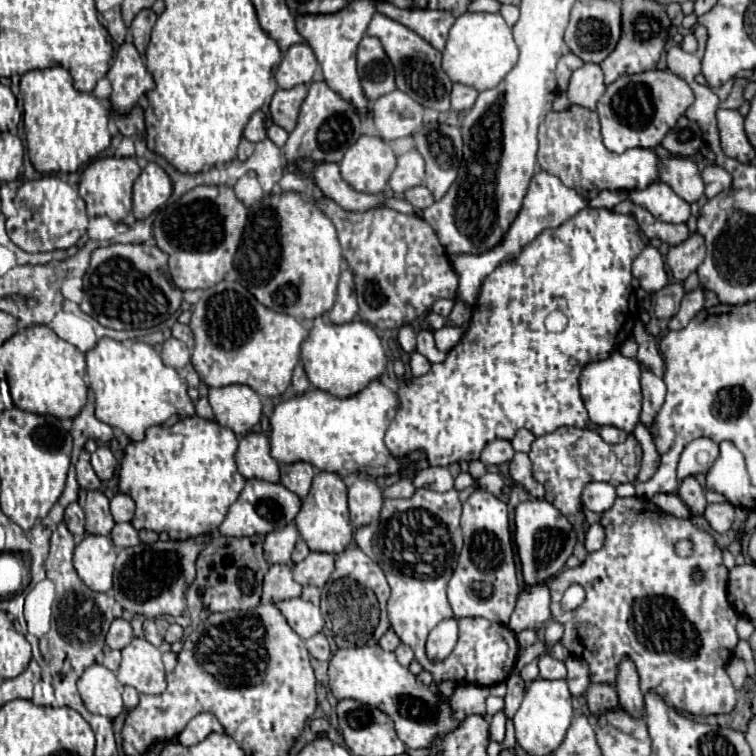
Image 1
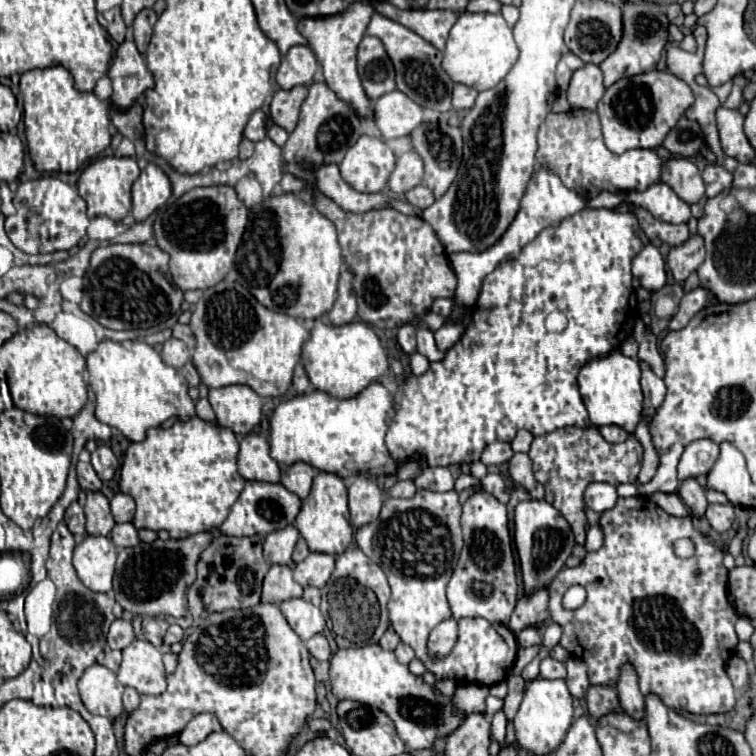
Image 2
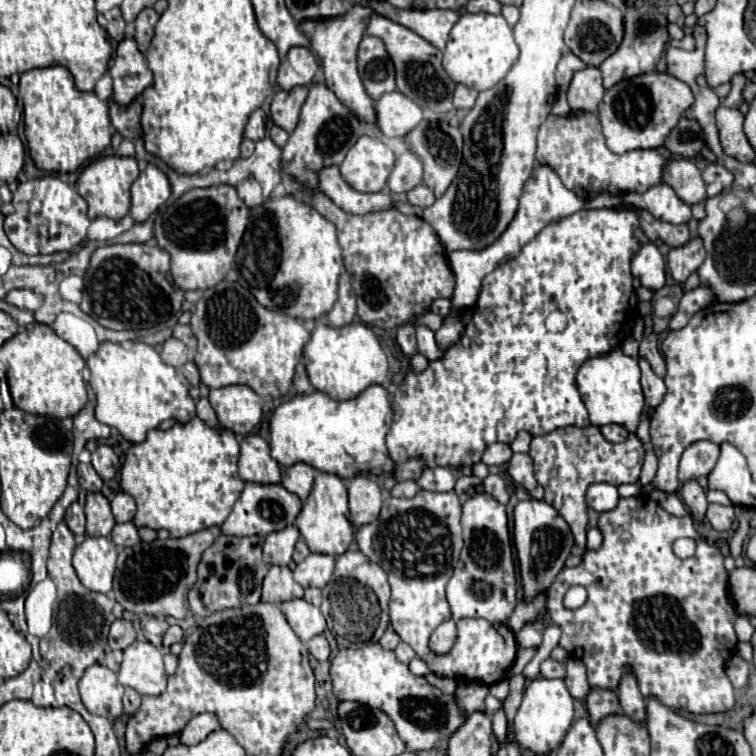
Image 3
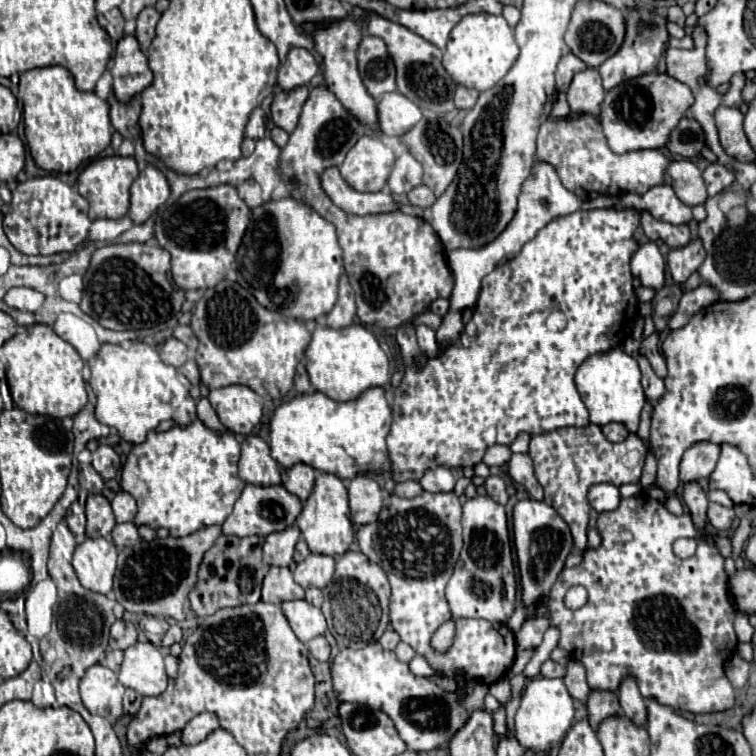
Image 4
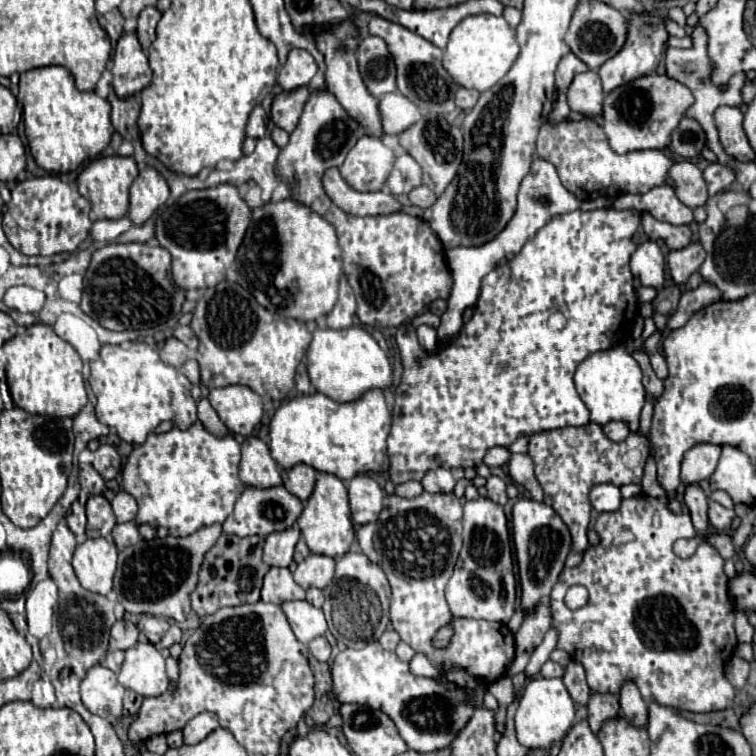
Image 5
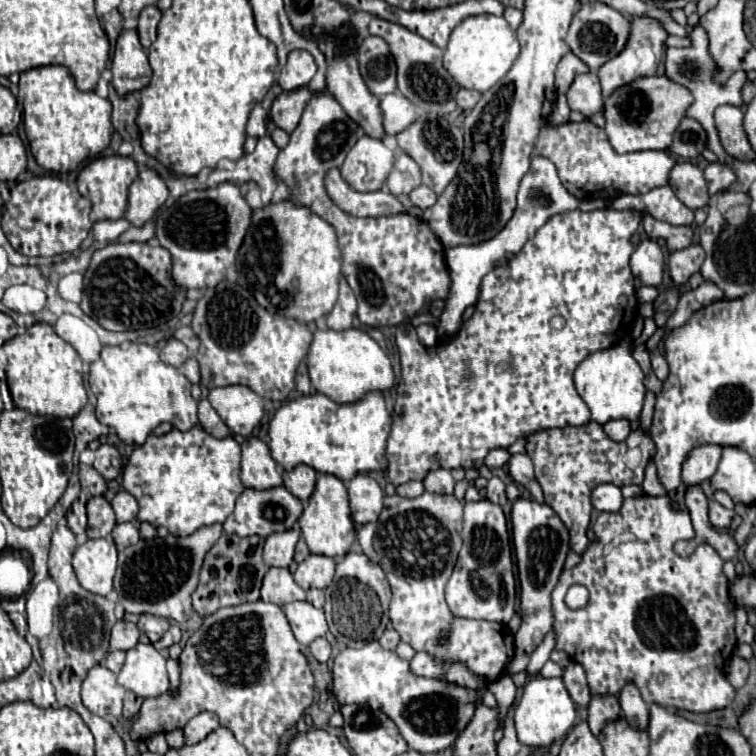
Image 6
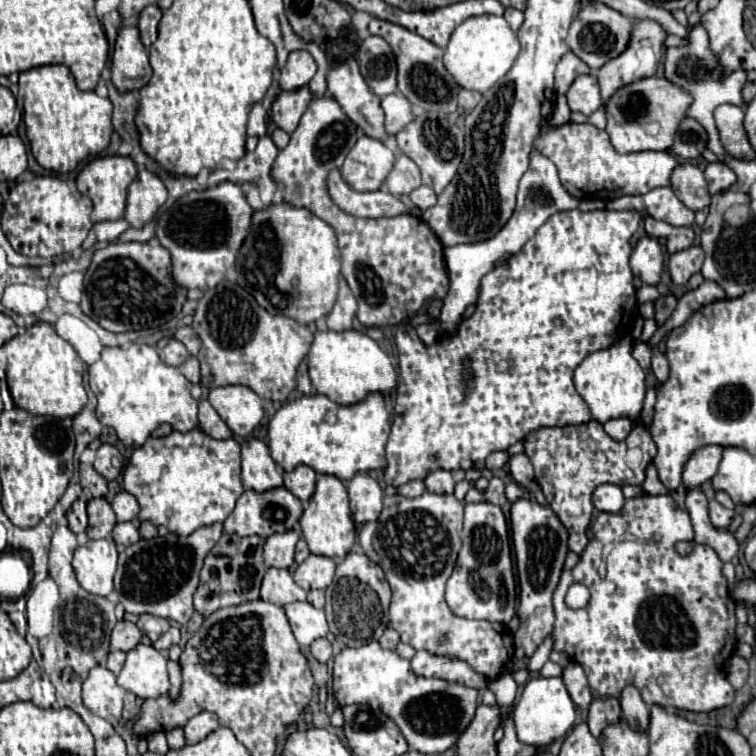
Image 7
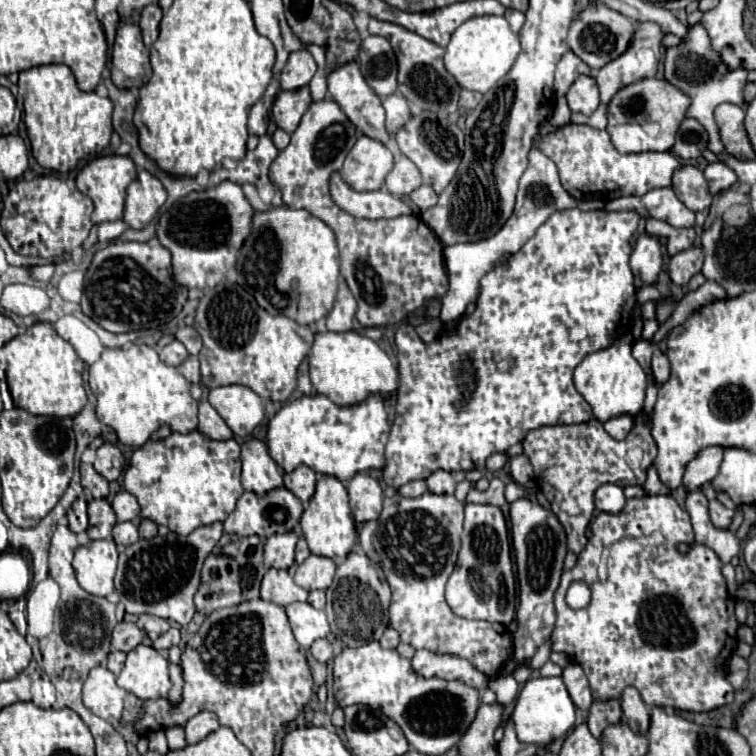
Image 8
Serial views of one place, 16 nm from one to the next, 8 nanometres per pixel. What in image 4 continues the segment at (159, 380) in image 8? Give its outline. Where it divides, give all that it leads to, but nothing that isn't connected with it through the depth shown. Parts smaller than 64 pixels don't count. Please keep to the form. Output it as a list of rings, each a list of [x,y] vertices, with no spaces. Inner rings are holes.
[[[132,342],[130,348],[102,344],[98,356],[88,364],[88,382],[98,398],[96,418],[106,426],[116,428],[122,440],[142,444],[148,432],[162,420],[174,420],[180,428],[186,428],[196,420],[196,402],[190,396],[190,382],[174,366],[166,366],[152,346],[144,342]]]

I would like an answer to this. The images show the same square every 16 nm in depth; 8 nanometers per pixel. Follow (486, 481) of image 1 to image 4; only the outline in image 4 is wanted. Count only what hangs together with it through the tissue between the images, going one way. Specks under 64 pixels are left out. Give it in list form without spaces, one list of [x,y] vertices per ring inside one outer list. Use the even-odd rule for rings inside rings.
[[[490,475],[485,479],[485,490],[489,496],[502,505],[506,505],[510,498],[506,483],[497,475]]]

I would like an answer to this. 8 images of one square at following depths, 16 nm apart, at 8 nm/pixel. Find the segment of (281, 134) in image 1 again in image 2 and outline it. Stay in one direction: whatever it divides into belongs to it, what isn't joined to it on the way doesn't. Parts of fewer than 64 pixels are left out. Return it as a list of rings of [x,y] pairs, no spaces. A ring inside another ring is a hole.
[[[272,126],[270,130],[268,130],[268,136],[270,136],[270,140],[276,144],[276,146],[284,146],[286,144],[286,140],[288,140],[288,132],[286,130],[282,130],[280,126]]]

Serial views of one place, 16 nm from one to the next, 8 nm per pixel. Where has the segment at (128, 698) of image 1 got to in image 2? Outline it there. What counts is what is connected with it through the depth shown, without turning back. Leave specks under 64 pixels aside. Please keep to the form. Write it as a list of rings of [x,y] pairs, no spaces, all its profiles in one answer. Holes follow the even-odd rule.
[[[134,688],[124,690],[124,712],[130,714],[140,706],[140,694]]]

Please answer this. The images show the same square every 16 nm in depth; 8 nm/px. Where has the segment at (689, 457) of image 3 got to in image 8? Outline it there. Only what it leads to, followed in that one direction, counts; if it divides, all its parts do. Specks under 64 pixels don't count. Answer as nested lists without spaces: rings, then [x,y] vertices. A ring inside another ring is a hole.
[[[716,446],[700,452],[700,456],[696,456],[696,460],[692,460],[692,464],[688,464],[686,468],[684,490],[694,492],[694,490],[700,490],[704,484],[712,482],[720,472],[722,456],[724,456],[724,450]]]

